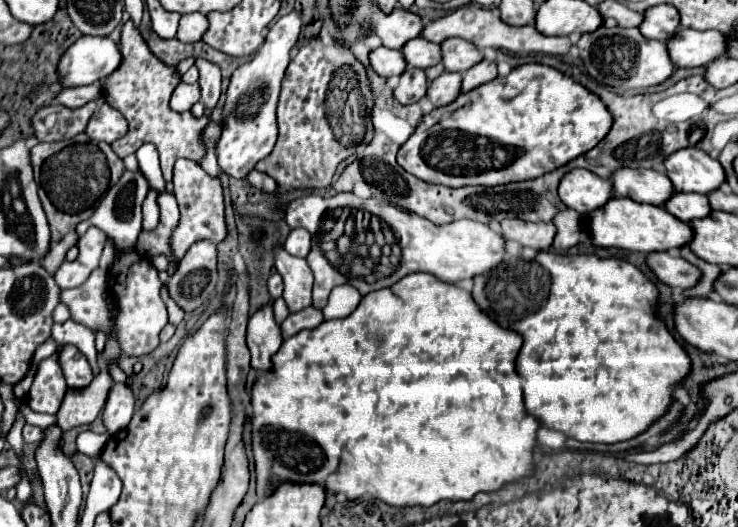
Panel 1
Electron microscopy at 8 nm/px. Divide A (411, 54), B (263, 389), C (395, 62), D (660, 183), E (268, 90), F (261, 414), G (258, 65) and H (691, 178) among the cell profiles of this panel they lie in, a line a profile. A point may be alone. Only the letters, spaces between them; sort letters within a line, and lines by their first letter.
A
B F
C
D
E G
H

